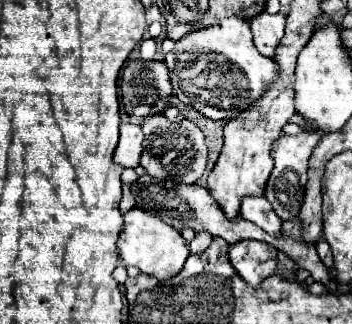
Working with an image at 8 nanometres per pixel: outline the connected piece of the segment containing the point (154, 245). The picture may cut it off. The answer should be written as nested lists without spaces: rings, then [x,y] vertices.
[[[131,208],[123,218],[125,218],[125,224],[119,234],[117,248],[125,264],[137,266],[143,274],[155,276],[159,280],[167,280],[183,268],[189,256],[189,242],[173,226],[165,224],[157,216],[151,216],[139,208]]]

